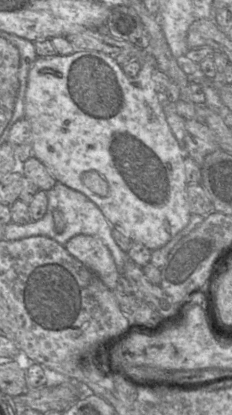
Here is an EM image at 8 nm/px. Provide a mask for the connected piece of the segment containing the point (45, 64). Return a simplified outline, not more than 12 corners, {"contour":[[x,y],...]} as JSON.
{"contour":[[37,57],[32,154],[151,250],[187,226],[184,159],[136,77]]}

